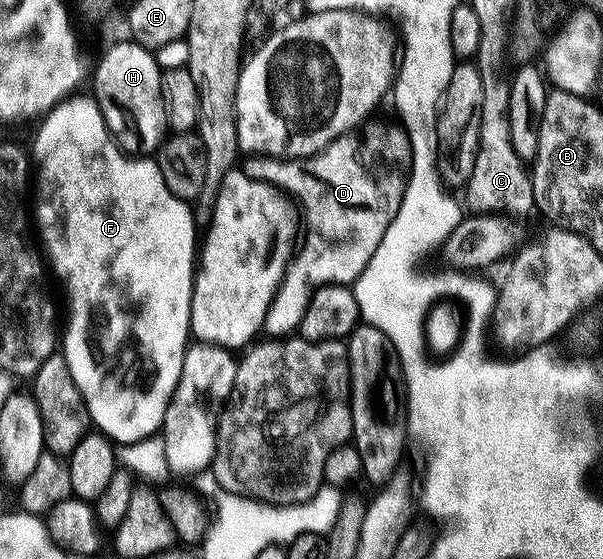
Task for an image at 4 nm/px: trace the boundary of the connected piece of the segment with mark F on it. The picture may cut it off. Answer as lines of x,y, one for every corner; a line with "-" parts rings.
74,94
61,100
56,107
45,113
41,121
43,124
39,126
38,133
34,136
32,160
36,165
36,172
38,168
38,205
35,208
33,205
32,216
33,219
34,216
38,219
36,232
37,235
38,232
42,235
41,247
44,249
45,259
52,272
52,267
54,267
55,274
66,283
66,296
70,299
70,321
66,324
66,337
63,340
61,337
60,340
61,355
66,357
68,370
72,370
72,378
84,398
93,427
117,445
130,444
137,440
148,439
161,429
162,420
166,416
166,408
178,385
184,354
192,336
190,299
194,293
196,271
196,242
194,246
196,221
191,205
187,201
176,198
176,194
168,190
164,182
164,174
160,174
157,163
150,158
135,158
123,152
118,141
106,129
106,123
96,101
89,95
78,95

